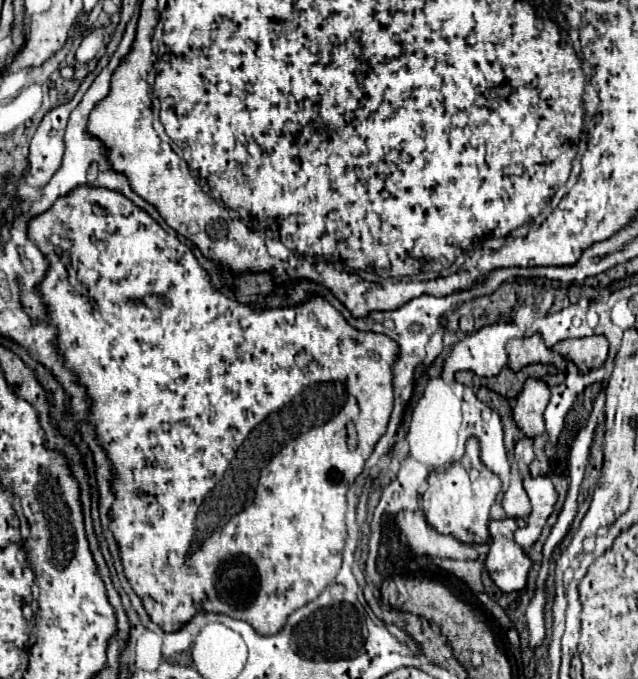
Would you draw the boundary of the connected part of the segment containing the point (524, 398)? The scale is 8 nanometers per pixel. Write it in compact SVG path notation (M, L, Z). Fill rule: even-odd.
M536 378L526 380L524 390L516 398L514 406L514 420L518 428L532 440L544 442L544 410L550 402L550 388Z

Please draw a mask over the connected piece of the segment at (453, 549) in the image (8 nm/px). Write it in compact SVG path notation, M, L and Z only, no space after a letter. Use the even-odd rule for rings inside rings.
M420 510L416 512L400 512L396 522L406 536L410 548L416 554L452 558L452 560L478 560L478 550L468 544L460 544L452 536L438 534L426 520Z

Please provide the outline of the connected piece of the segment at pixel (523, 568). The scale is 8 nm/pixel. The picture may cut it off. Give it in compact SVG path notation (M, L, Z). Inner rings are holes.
M516 518L490 522L490 552L486 558L486 570L502 592L524 590L532 568L528 554L514 542L516 528Z

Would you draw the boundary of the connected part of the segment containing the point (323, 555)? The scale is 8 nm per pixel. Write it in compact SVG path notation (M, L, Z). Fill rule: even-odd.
M88 184L76 186L70 194L60 196L44 214L34 216L28 222L28 238L48 260L46 276L36 290L40 292L50 322L56 328L58 356L86 388L90 398L86 418L94 424L96 438L114 468L110 530L120 548L124 574L128 574L128 582L140 596L144 610L164 632L176 632L196 614L210 612L244 620L264 636L278 634L284 628L286 618L318 598L342 566L346 544L346 492L360 476L364 462L386 432L394 404L392 382L394 364L400 354L398 344L384 334L352 328L332 304L298 304L290 308L256 310L224 296L212 286L208 272L198 264L188 246L176 236L168 236L148 212L116 190L94 188ZM302 350L312 356L312 362L298 368L294 356Z

